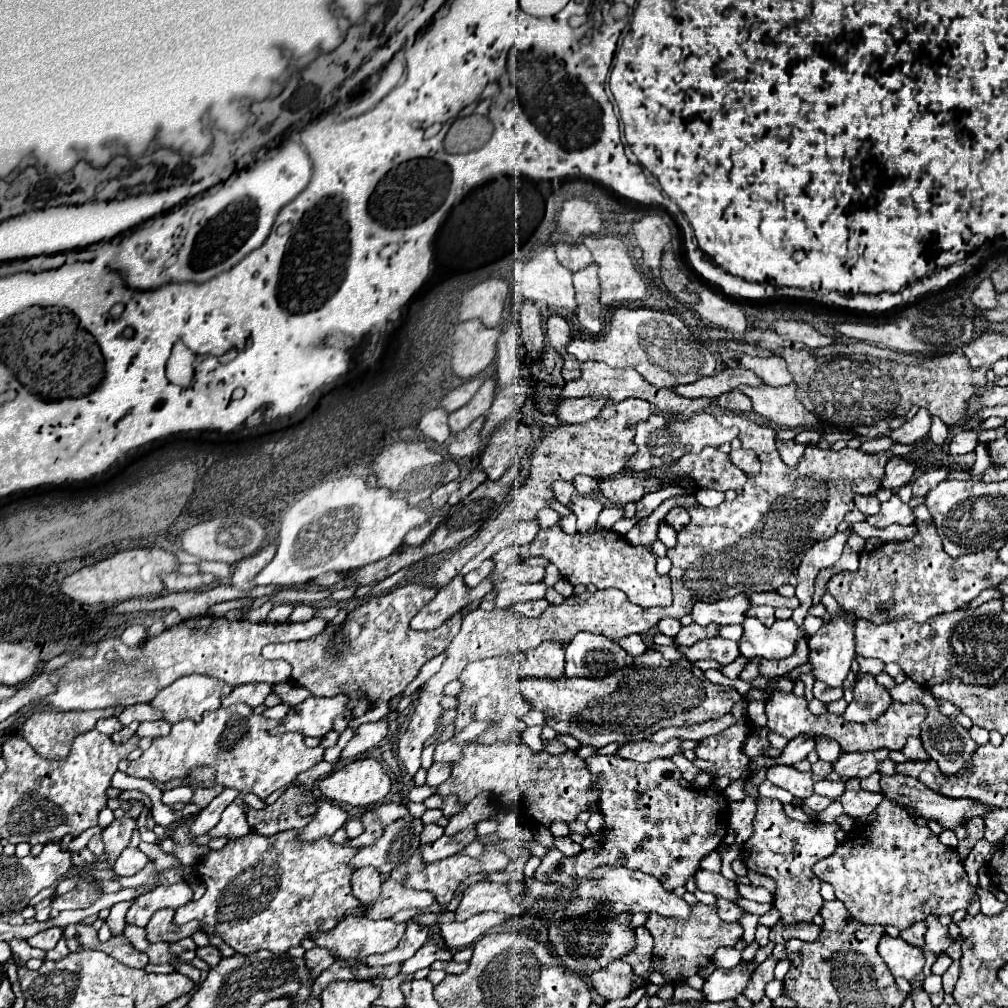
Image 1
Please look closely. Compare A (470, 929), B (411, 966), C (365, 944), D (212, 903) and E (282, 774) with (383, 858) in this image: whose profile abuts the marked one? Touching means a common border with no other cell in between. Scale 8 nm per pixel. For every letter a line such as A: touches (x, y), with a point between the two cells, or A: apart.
A: apart
B: apart
C: apart
D: touches (351, 859)
E: apart

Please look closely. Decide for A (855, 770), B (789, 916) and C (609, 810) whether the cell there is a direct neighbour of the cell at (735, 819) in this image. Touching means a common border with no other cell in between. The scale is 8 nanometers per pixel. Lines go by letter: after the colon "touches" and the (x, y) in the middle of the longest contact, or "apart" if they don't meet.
A: apart
B: touches (753, 822)
C: touches (727, 816)

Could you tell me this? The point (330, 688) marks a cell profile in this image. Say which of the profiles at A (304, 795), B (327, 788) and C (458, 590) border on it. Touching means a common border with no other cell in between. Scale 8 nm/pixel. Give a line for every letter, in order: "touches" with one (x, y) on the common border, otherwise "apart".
A: apart
B: apart
C: touches (419, 610)

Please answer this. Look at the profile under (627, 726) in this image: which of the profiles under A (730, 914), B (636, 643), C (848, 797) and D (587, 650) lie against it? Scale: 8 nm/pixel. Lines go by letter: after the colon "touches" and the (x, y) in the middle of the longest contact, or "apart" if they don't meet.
A: apart
B: touches (641, 654)
C: apart
D: touches (601, 676)

